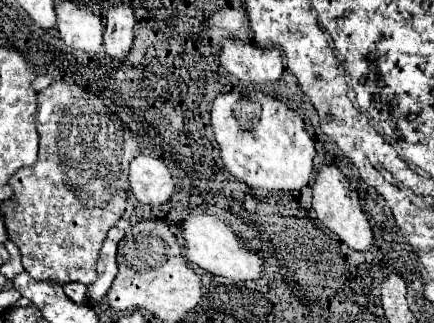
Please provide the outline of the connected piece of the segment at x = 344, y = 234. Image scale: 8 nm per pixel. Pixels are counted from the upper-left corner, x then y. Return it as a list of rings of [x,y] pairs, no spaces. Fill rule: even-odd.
[[[322,166],[318,170],[314,184],[312,184],[312,198],[314,198],[314,212],[316,212],[318,220],[322,220],[324,226],[330,228],[334,234],[338,234],[338,238],[344,244],[348,244],[350,248],[360,250],[360,252],[368,250],[374,244],[372,226],[370,226],[366,214],[362,212],[360,198],[338,166]]]

